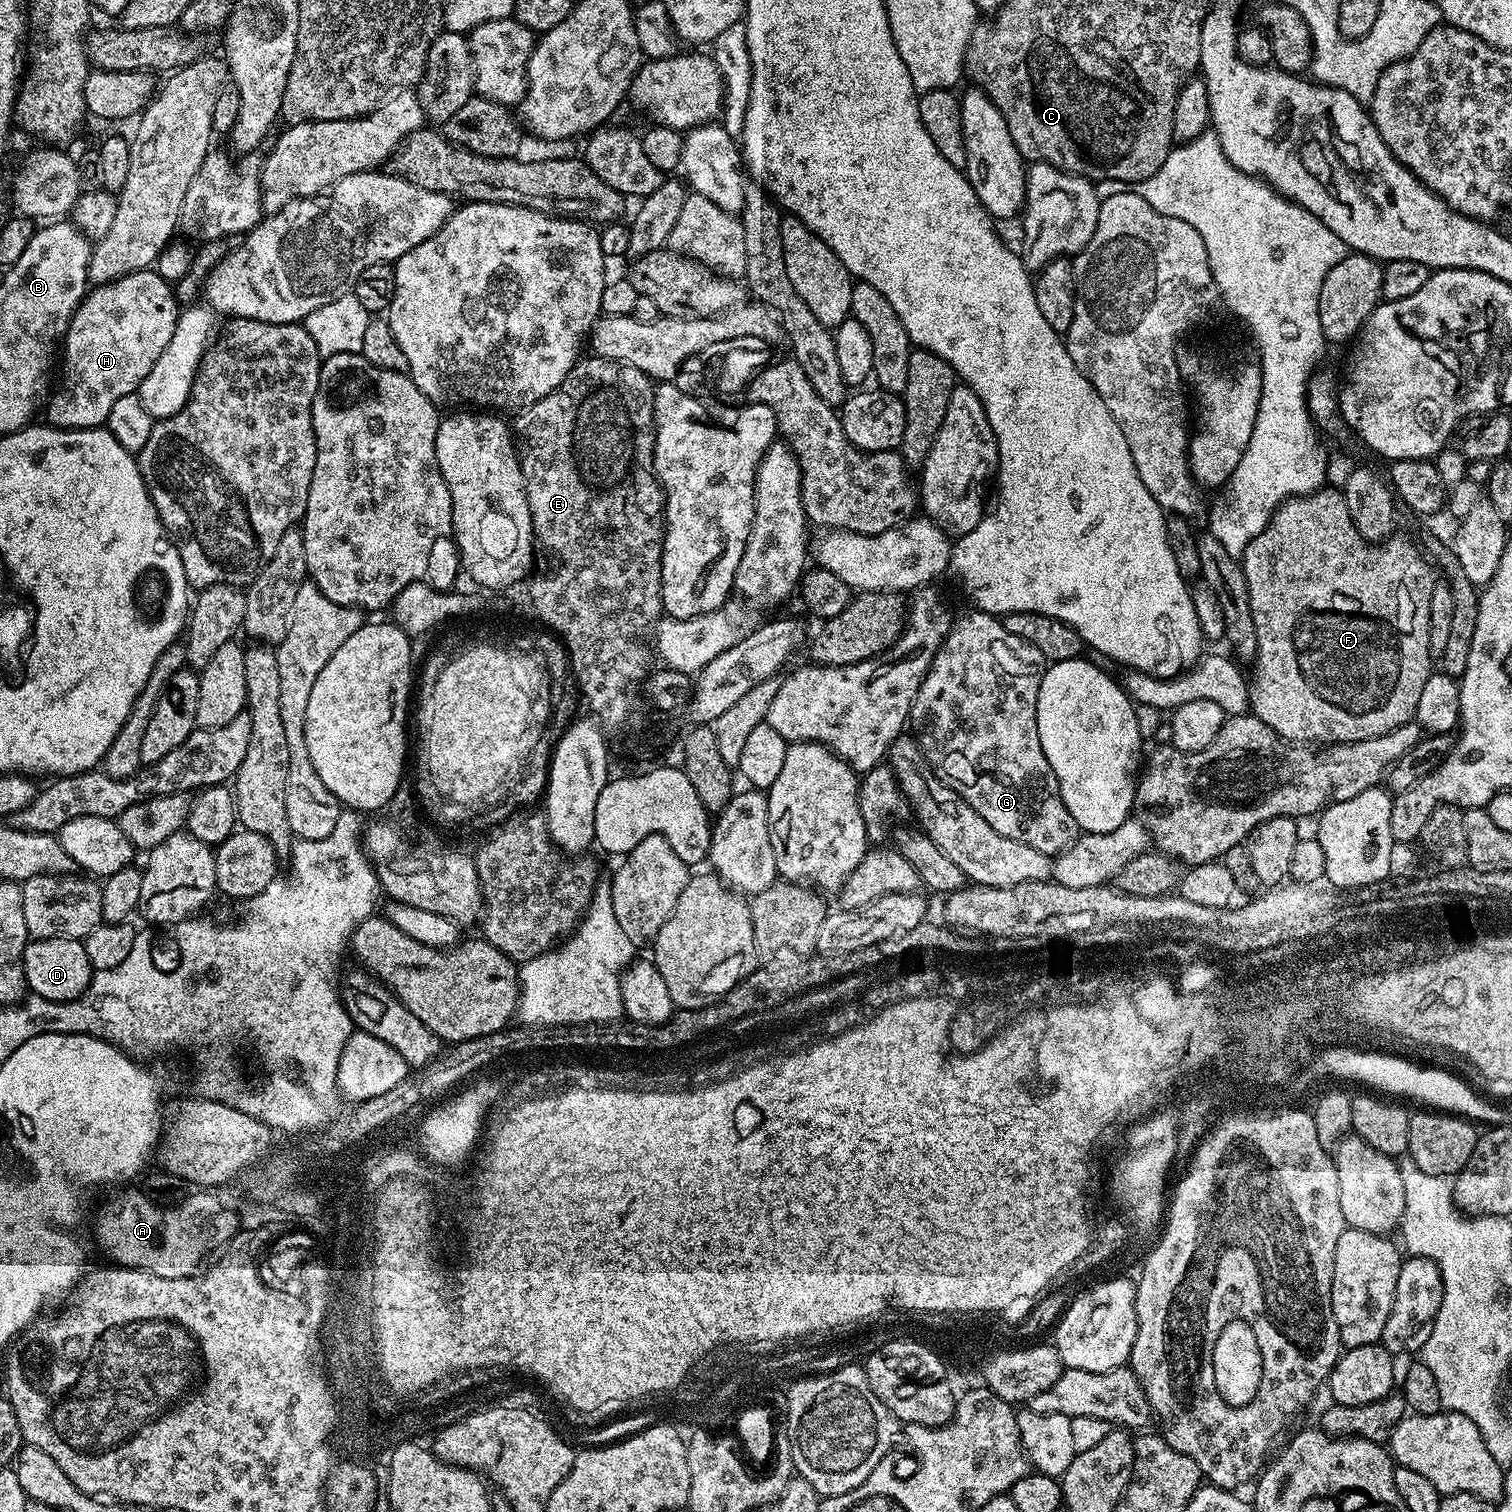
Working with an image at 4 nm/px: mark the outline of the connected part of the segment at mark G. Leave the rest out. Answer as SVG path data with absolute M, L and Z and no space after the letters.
M971 611L966 613L961 620L959 617L953 623L938 654L934 654L934 658L930 662L930 670L926 674L926 678L922 678L922 686L918 686L918 694L912 703L911 727L916 727L914 735L920 741L920 749L924 752L924 757L928 759L933 774L943 784L950 786L950 790L954 790L974 811L982 814L982 818L986 818L986 822L990 822L990 826L994 830L998 830L998 834L1002 834L1014 842L1026 842L1026 846L1034 846L1034 850L1055 858L1075 842L1076 837L1081 835L1081 831L1074 822L1074 818L1070 818L1070 810L1066 810L1066 802L1062 802L1058 778L1054 778L1054 770L1050 770L1050 762L1046 762L1046 754L1042 750L1042 742L1038 738L1036 707L1038 706L1038 686L1042 682L1046 667L1044 655L1034 646L1030 646L1030 642L1026 642L1022 638L1014 638L1014 634L1010 634L1010 630L1006 630L1003 623L991 612Z

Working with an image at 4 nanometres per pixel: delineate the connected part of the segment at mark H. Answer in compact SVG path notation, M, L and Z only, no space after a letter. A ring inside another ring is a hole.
M150 268L93 287L75 310L63 337L64 369L52 401L46 404L47 423L54 428L107 425L114 402L136 392L154 362L162 358L162 350L177 328L179 310L171 283Z

